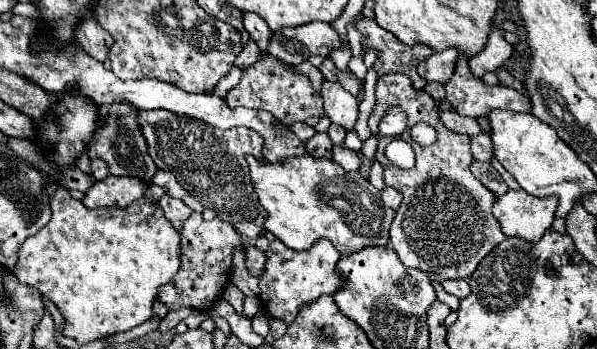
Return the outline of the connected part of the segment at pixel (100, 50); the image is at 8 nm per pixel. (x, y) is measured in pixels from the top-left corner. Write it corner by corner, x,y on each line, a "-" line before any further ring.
96,18
82,20
76,28
76,42
78,46
90,54
92,58
104,62
108,58
108,50
114,44
114,38
98,24

